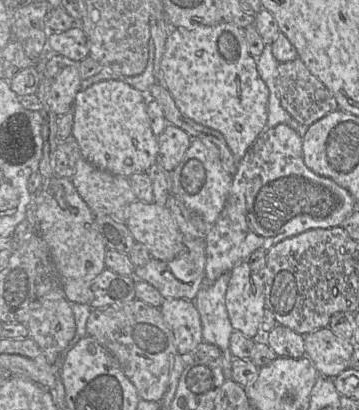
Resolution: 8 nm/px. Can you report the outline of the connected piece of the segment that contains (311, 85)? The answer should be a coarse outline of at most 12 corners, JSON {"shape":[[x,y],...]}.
{"shape":[[300,58],[278,64],[281,106],[310,126],[339,109]]}

